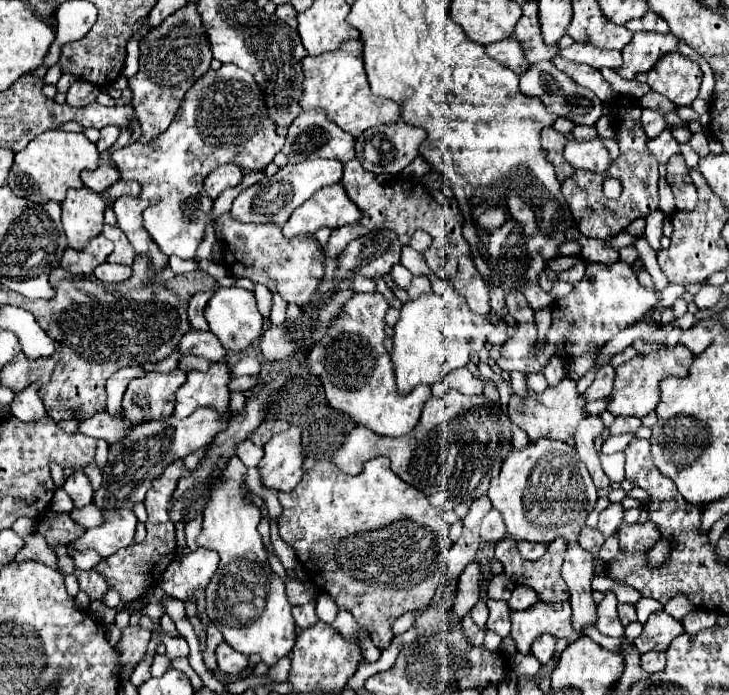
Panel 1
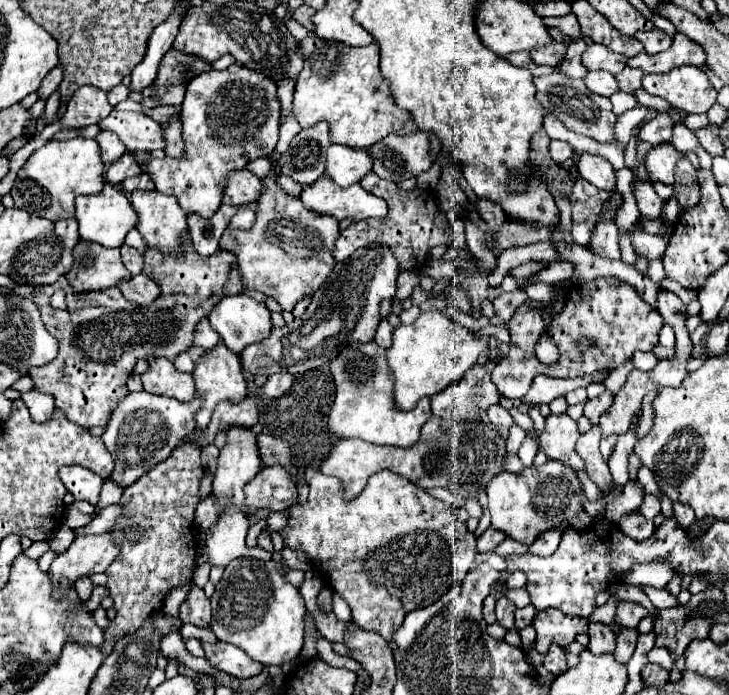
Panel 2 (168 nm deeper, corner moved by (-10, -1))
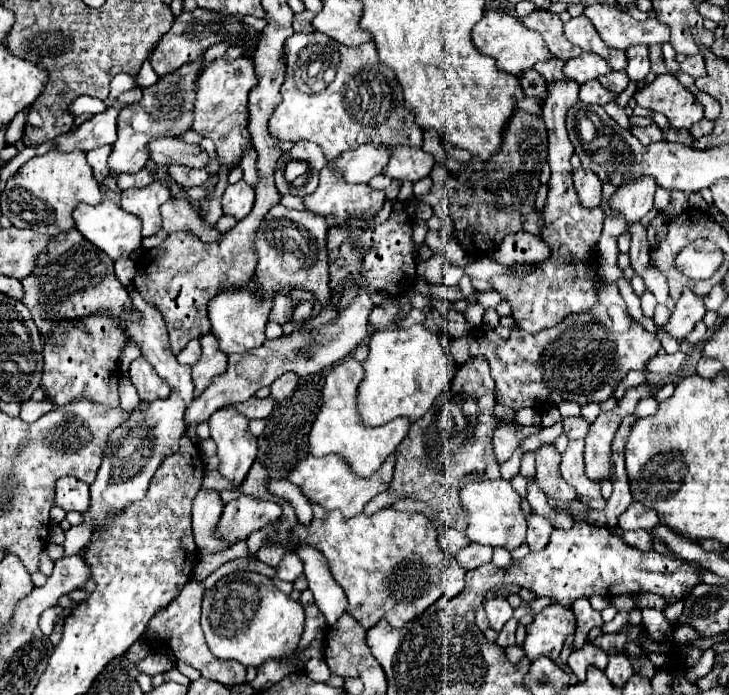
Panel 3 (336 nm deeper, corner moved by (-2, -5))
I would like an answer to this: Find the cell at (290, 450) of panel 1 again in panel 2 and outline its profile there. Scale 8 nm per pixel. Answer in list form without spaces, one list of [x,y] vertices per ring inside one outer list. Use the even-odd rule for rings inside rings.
[[[279,464],[261,468],[245,486],[245,506],[251,510],[269,508],[271,512],[285,512],[293,504],[297,504],[297,486]]]

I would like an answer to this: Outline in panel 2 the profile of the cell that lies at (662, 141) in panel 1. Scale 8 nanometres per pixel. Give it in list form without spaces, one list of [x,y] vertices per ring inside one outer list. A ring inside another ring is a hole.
[[[661,144],[655,146],[647,158],[645,158],[645,168],[649,174],[649,182],[651,184],[673,184],[673,168],[675,162],[679,158],[675,158],[675,154],[679,154],[671,144]]]

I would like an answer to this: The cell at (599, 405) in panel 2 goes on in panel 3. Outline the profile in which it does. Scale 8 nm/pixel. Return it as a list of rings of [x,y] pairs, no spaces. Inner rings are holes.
[[[575,416],[575,418],[563,418],[563,428],[565,428],[565,434],[575,440],[575,438],[585,438],[587,430],[589,430],[589,422],[583,418],[583,416]]]

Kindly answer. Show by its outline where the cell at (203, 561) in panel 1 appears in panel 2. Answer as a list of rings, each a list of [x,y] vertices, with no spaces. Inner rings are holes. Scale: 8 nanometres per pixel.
[[[223,510],[219,514],[219,520],[209,526],[209,532],[205,536],[205,546],[211,556],[213,566],[227,566],[235,558],[254,557],[259,560],[268,561],[271,553],[259,548],[247,548],[245,546],[245,536],[249,530],[249,520],[247,516],[237,510]]]

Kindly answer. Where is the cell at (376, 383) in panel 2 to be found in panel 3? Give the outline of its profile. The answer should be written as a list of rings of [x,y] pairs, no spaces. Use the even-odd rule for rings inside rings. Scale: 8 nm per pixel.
[[[353,356],[343,358],[343,362],[337,362],[327,378],[325,378],[325,386],[323,386],[323,406],[317,414],[317,420],[313,422],[311,434],[309,434],[309,450],[313,456],[325,456],[325,454],[339,454],[343,456],[351,470],[355,470],[355,474],[359,476],[371,476],[373,472],[377,472],[381,468],[381,464],[387,460],[387,456],[391,452],[397,450],[397,446],[403,442],[403,438],[407,436],[407,430],[411,426],[409,418],[395,418],[389,424],[371,428],[371,426],[363,426],[361,418],[359,418],[359,410],[357,410],[357,390],[359,390],[359,382],[363,380],[363,364],[357,362]]]

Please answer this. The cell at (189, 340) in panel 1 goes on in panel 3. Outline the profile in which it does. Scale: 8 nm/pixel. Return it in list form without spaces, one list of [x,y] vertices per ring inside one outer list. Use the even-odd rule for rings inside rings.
[[[135,288],[129,290],[131,296],[131,310],[139,312],[139,322],[125,322],[127,332],[135,344],[141,348],[141,356],[153,364],[157,374],[165,378],[171,386],[171,396],[165,400],[149,402],[145,408],[133,410],[129,418],[111,432],[107,440],[107,450],[103,452],[103,464],[97,472],[97,480],[91,484],[91,506],[85,512],[85,520],[91,520],[95,528],[105,524],[107,514],[123,510],[131,502],[141,500],[147,494],[149,480],[153,478],[159,464],[173,452],[179,450],[179,440],[187,430],[185,424],[185,410],[191,404],[193,396],[193,380],[191,380],[191,366],[183,366],[177,358],[169,352],[168,332],[159,310],[151,306]]]

